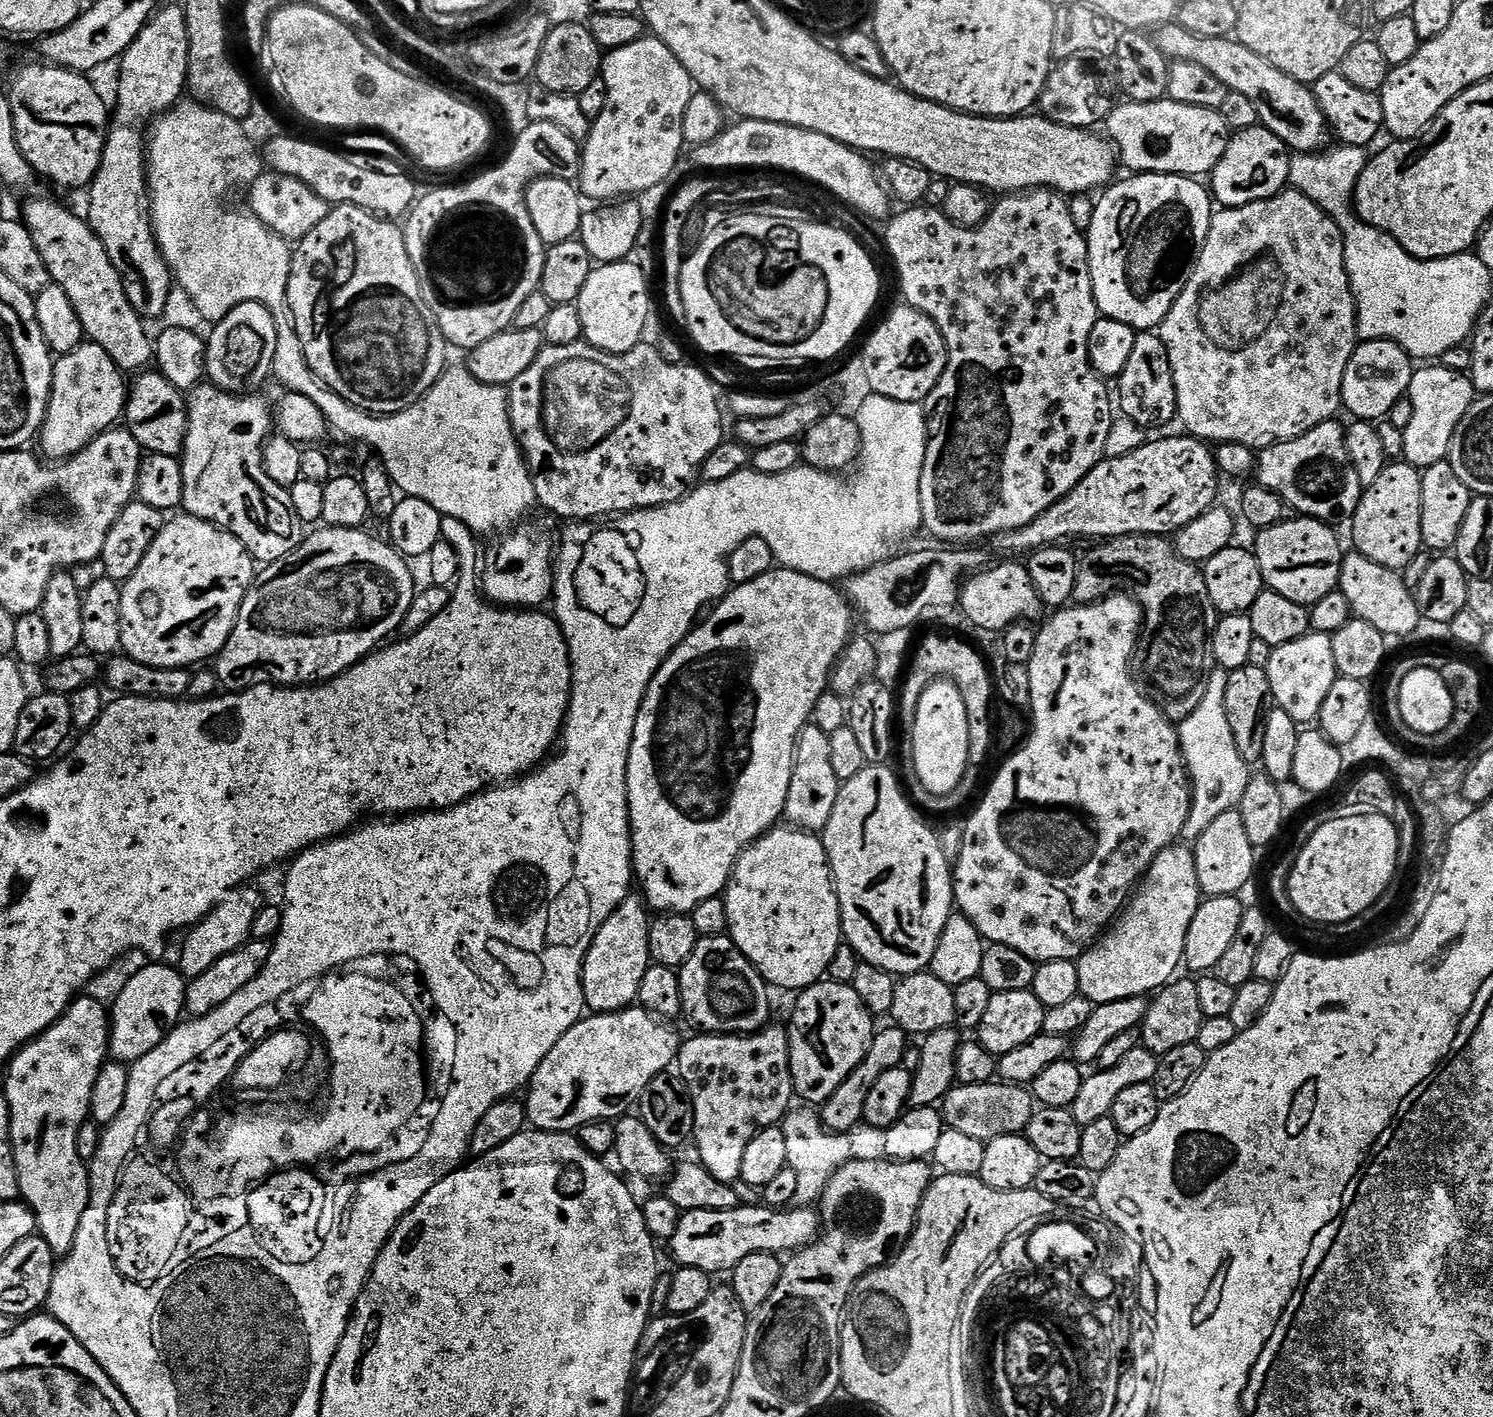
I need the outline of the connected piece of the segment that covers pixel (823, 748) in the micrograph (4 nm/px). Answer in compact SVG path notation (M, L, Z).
M809 722L796 739L796 757L790 778L790 794L786 794L783 819L793 828L813 834L823 833L826 822L830 822L830 814L834 814L834 802L838 802L841 783L830 763L829 733L823 732L816 722Z

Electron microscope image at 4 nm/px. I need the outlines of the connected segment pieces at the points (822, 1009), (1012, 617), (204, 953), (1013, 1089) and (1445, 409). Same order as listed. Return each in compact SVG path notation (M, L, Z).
M825 978L820 983L811 984L810 987L803 989L797 996L800 997L796 1000L792 1021L787 1021L786 1024L790 1046L788 1061L792 1075L792 1091L799 1099L801 1096L802 1099L809 1100L807 1102L809 1105L819 1106L828 1101L830 1094L834 1094L834 1090L838 1090L838 1086L842 1086L842 1082L850 1078L858 1062L866 1058L874 1035L874 1027L872 1028L874 1017L866 1010L862 998L858 998L851 984L840 984L836 980Z
M1008 562L1012 564L997 564L993 563L991 566L979 571L973 575L969 575L963 581L962 587L959 589L958 608L964 611L964 616L976 628L981 628L984 632L1003 633L1014 624L1021 622L1035 622L1040 616L1042 605L1040 596L1036 592L1036 587L1032 585L1032 579L1028 573L1027 567L1023 563L1014 564L1018 562Z
M241 886L235 892L229 892L221 904L213 906L210 914L202 917L198 923L187 929L184 945L180 948L180 972L188 980L198 978L198 974L206 974L218 958L226 958L234 950L252 939L254 918L258 918L260 909L264 907L265 897L260 897L260 892L253 886Z
M993 1080L986 1084L956 1084L945 1095L940 1109L947 1127L988 1143L996 1137L1023 1133L1036 1111L1036 1104L1027 1087Z
M1420 366L1415 369L1406 393L1406 400L1412 403L1408 425L1403 425L1403 459L1421 470L1447 461L1450 438L1458 430L1458 422L1470 410L1474 399L1472 381L1463 372L1455 372L1443 366Z

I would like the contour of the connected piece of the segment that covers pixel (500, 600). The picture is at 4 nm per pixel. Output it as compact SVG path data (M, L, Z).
M517 527L501 535L482 568L482 592L491 603L508 610L536 610L549 603L554 575L554 544L536 528Z

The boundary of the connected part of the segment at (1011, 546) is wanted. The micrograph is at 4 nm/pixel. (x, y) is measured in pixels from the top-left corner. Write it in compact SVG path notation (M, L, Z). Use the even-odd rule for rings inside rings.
M1179 435L1149 439L1130 454L1101 460L1070 494L1038 514L1034 522L991 537L991 551L1006 552L1014 558L1022 552L1030 554L1037 548L1072 542L1068 540L1075 536L1092 540L1088 542L1103 542L1114 536L1171 537L1217 503L1222 483L1213 449L1194 436Z

